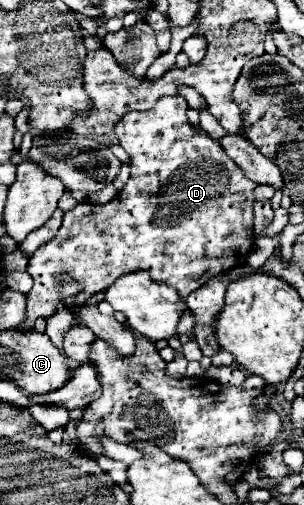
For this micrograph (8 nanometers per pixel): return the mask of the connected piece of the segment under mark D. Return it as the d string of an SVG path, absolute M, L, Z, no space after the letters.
M162 97L150 111L132 111L116 125L118 143L132 159L130 179L110 203L78 203L72 211L66 211L56 237L30 257L26 273L34 279L34 287L26 295L26 317L18 325L20 331L30 331L38 317L52 315L54 303L62 301L60 281L64 275L70 275L80 287L84 287L84 293L78 295L76 303L82 303L104 287L108 289L118 277L132 271L148 271L154 281L176 287L180 297L186 299L206 283L200 279L212 279L246 263L254 245L252 205L256 185L244 177L240 167L226 155L218 141L212 141L188 123L186 111L188 105L184 97Z

